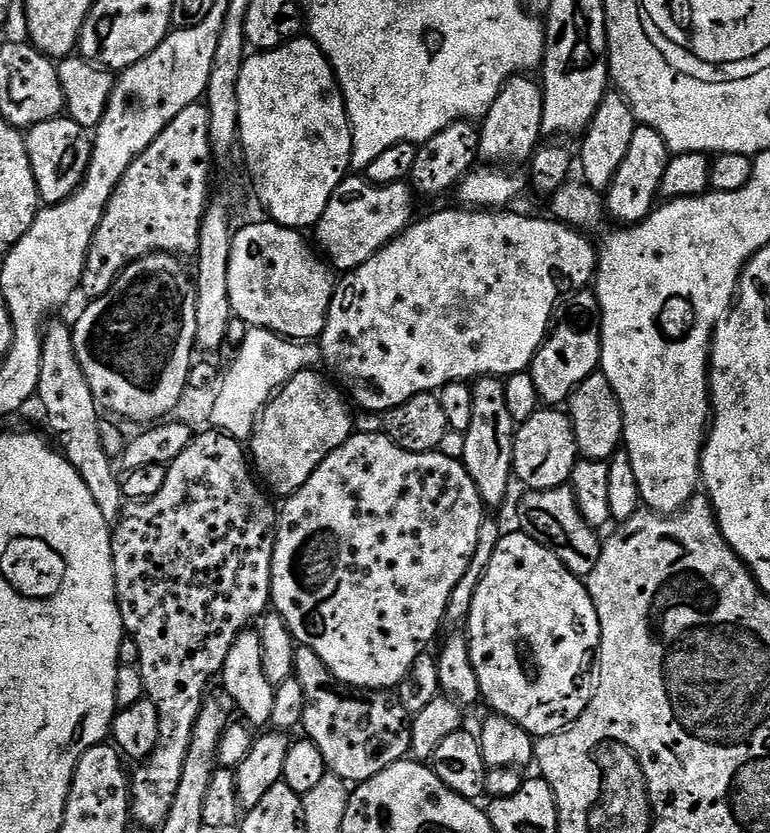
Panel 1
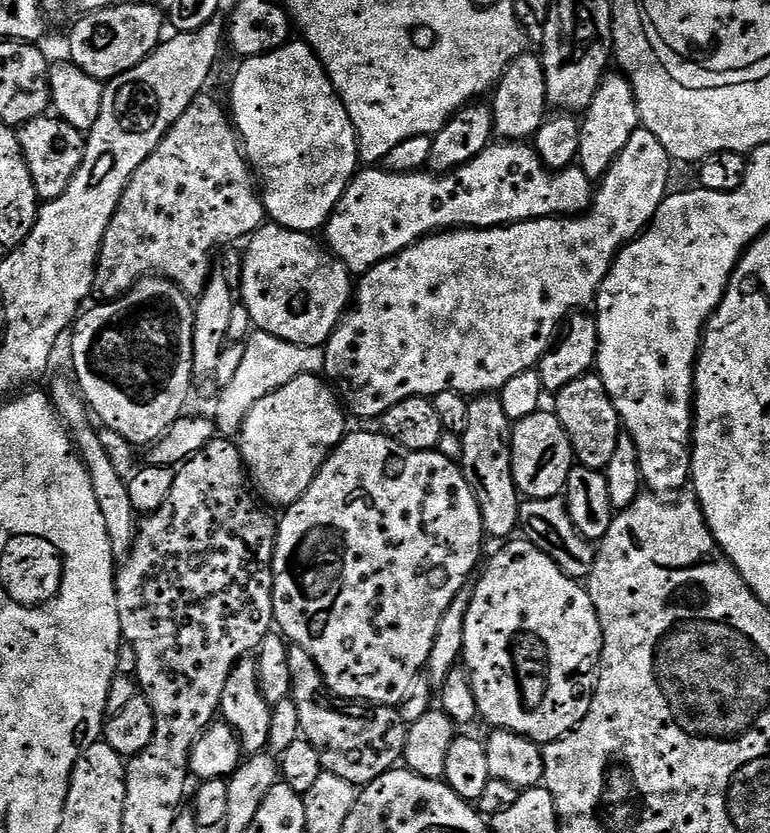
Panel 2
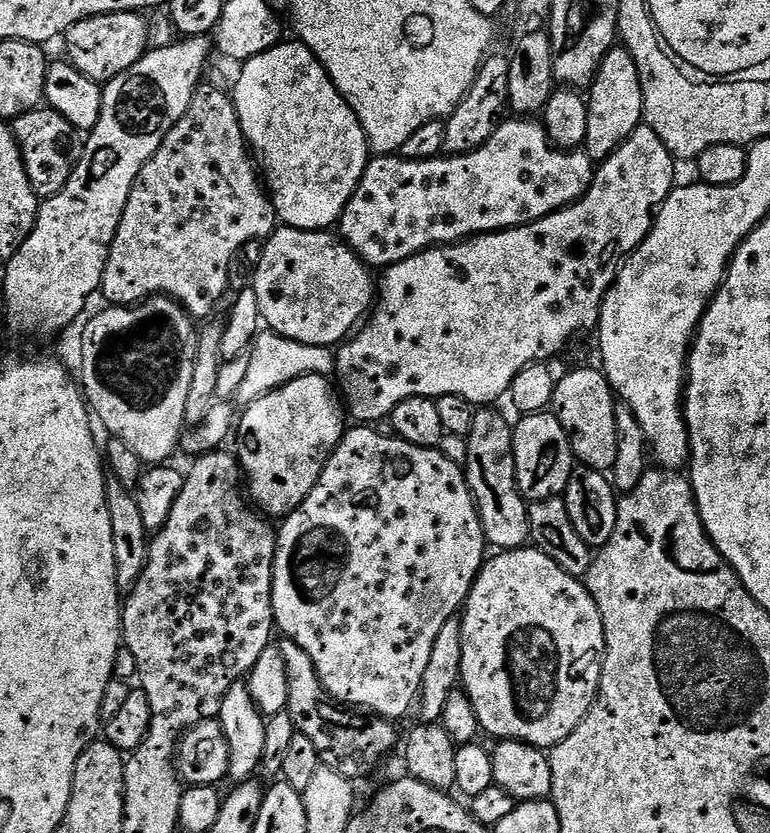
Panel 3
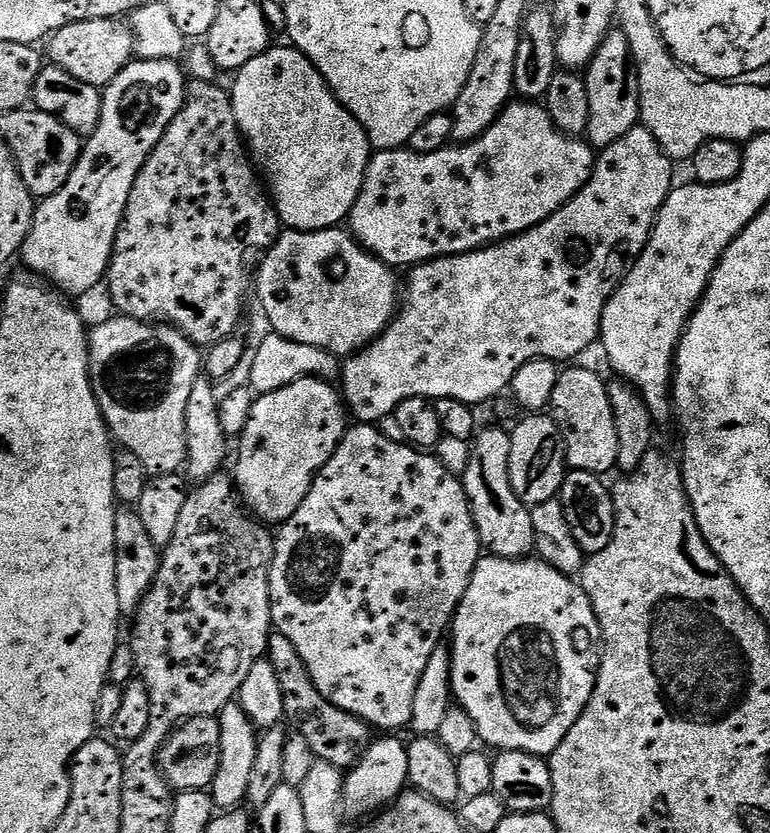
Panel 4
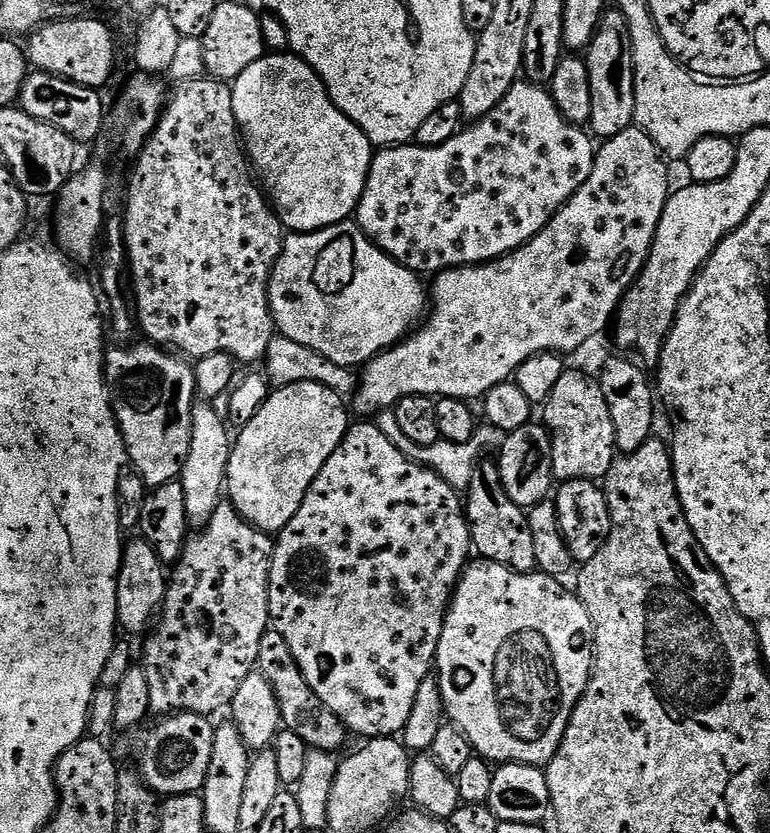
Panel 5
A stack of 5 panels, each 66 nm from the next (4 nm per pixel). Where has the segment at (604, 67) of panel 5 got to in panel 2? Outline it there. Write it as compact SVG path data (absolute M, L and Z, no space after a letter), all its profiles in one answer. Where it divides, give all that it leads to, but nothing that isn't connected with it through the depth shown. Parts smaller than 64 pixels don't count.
M616 70L609 71L598 86L598 94L594 94L594 102L590 102L580 120L580 169L594 182L603 180L618 154L626 150L630 134L634 134L639 127L638 102L631 82L627 75Z

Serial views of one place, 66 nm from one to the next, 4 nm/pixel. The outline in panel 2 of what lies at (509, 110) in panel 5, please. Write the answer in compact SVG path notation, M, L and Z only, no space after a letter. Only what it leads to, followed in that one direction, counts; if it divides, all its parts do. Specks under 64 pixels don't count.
M493 142L486 150L482 150L482 154L478 154L478 158L443 174L433 174L428 170L389 172L383 166L368 166L357 171L346 186L338 206L332 211L332 217L324 225L322 236L332 255L341 260L349 272L363 274L378 262L398 255L433 232L458 228L495 228L520 224L524 220L567 218L587 212L592 206L593 195L594 181L579 166L554 172L544 165L531 143Z

